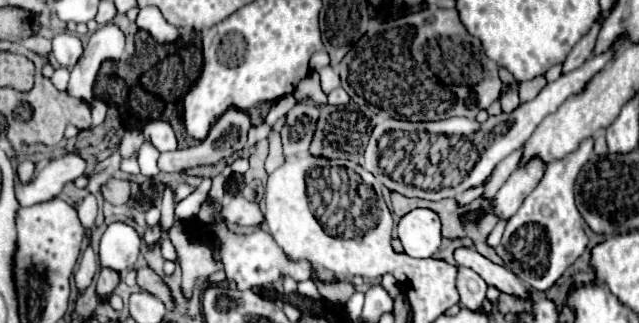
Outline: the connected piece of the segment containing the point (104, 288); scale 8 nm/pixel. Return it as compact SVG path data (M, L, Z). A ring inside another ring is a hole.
M101 269L97 279L97 297L109 297L119 283L119 273L115 269Z

